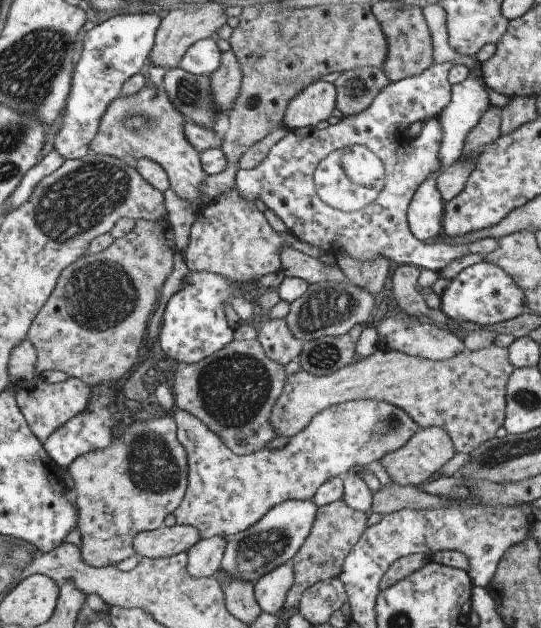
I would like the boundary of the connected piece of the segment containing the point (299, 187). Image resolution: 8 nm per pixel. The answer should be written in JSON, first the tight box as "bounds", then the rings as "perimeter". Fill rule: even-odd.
{"bounds":[234,61,497,272],"perimeter":[[[452,61],[431,65],[421,74],[405,77],[401,80],[390,82],[385,85],[373,97],[370,105],[360,113],[345,115],[341,121],[335,125],[327,125],[324,129],[315,127],[301,127],[300,129],[290,129],[267,151],[265,158],[250,169],[237,169],[234,176],[234,188],[242,199],[247,201],[261,200],[265,208],[269,208],[281,222],[289,234],[298,238],[301,242],[309,246],[317,247],[326,254],[334,256],[344,253],[351,259],[364,262],[384,258],[389,262],[397,264],[410,264],[419,269],[429,269],[431,272],[438,272],[445,264],[469,253],[489,254],[497,248],[495,239],[480,239],[468,245],[449,246],[441,242],[420,241],[409,232],[406,221],[406,208],[409,200],[413,196],[417,186],[421,184],[431,173],[434,173],[439,166],[437,151],[442,137],[439,123],[436,121],[437,113],[448,104],[450,99],[450,84],[447,82],[448,70],[453,66]],[[429,119],[423,125],[421,132],[415,138],[407,136],[407,128],[416,120]],[[365,145],[371,152],[375,153],[382,162],[383,184],[377,193],[375,200],[367,206],[356,211],[340,211],[321,202],[312,184],[312,171],[323,160],[331,150],[345,148],[346,146]]]}

